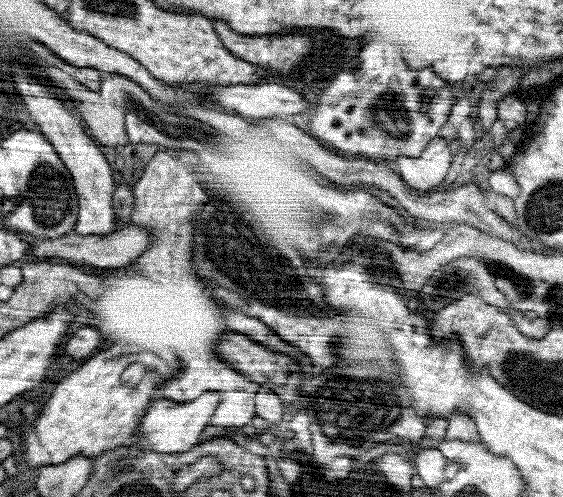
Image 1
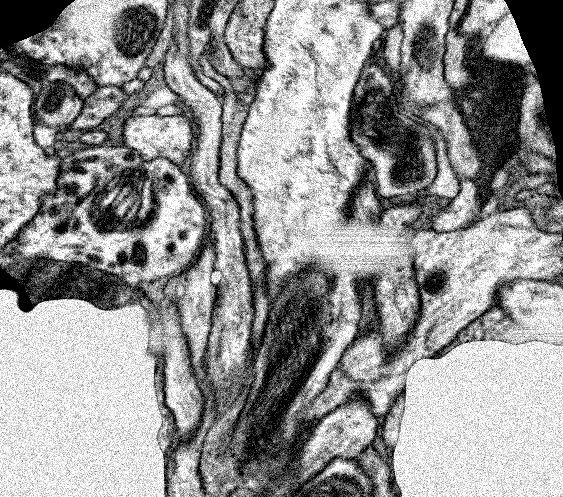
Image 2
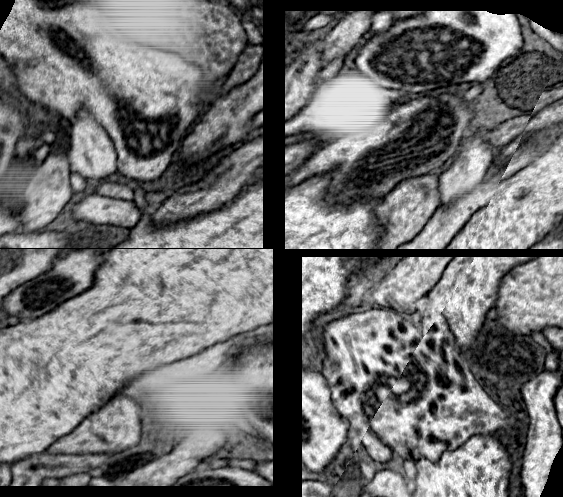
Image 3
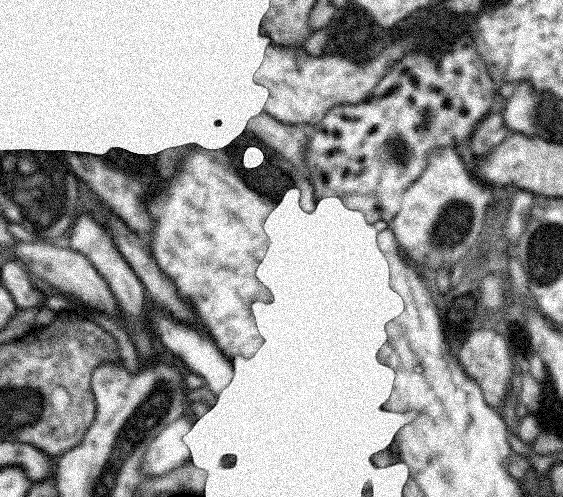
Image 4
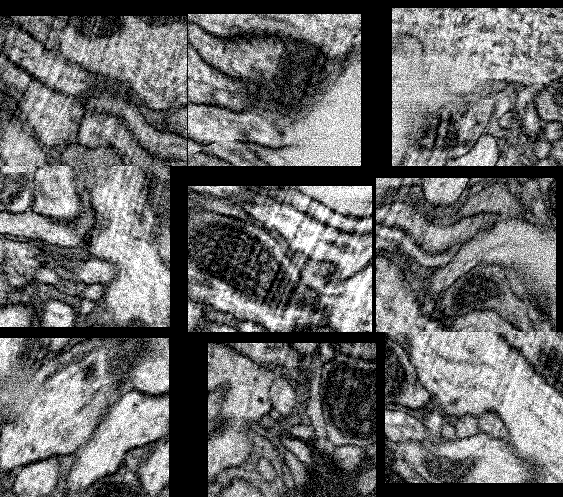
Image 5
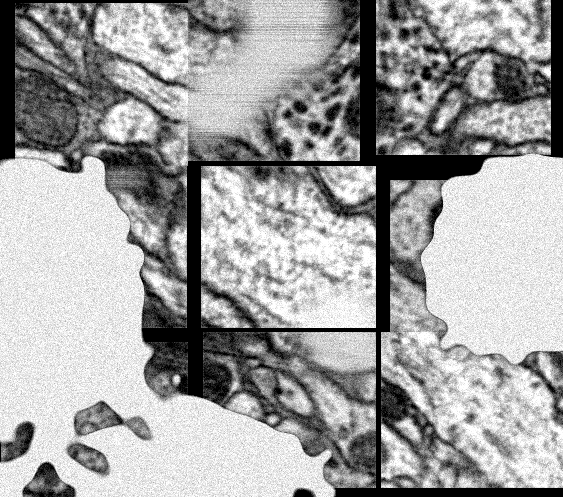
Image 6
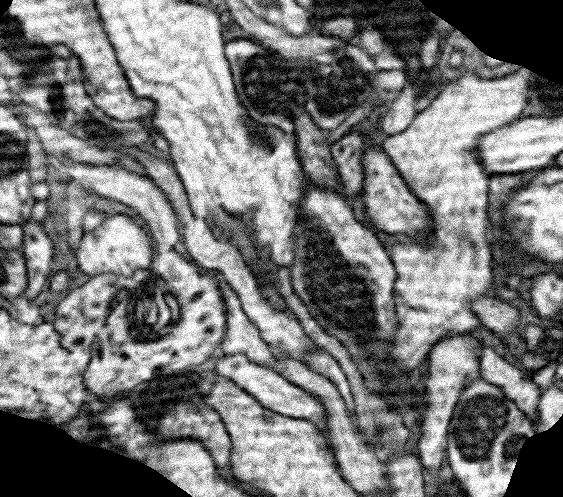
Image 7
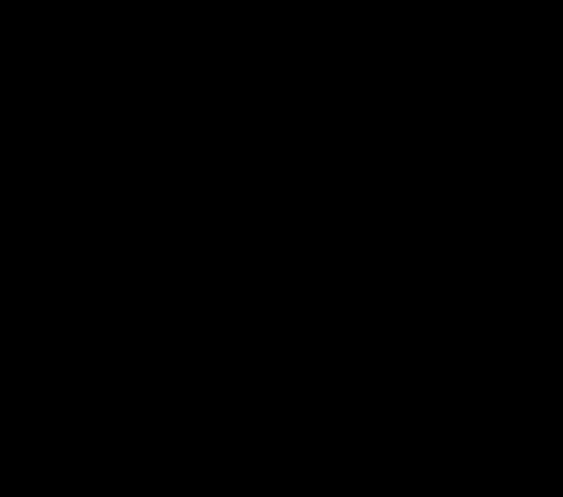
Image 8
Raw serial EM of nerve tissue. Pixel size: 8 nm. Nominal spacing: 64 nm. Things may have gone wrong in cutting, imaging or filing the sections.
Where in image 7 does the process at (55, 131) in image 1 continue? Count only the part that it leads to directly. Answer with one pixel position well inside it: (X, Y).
(454, 364)

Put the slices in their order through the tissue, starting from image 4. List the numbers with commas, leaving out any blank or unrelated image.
4, 6, 3, 2, 7, 5, 1

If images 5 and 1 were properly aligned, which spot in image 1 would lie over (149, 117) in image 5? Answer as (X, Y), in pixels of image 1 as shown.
(160, 91)

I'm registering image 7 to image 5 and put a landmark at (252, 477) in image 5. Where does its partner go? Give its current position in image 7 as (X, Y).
(470, 65)

